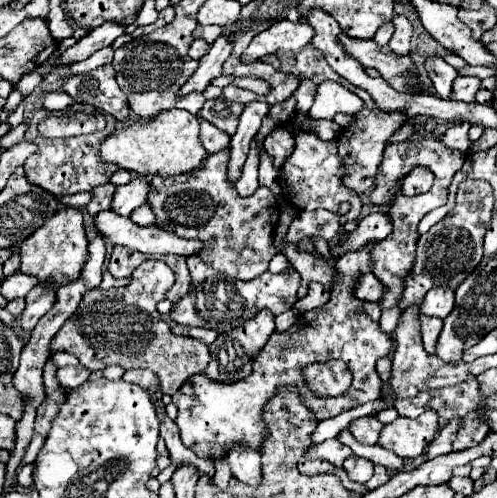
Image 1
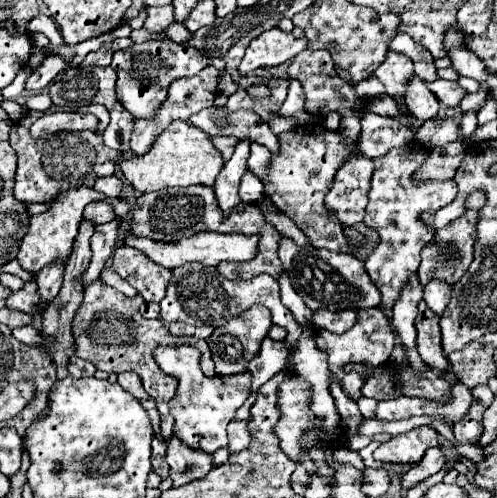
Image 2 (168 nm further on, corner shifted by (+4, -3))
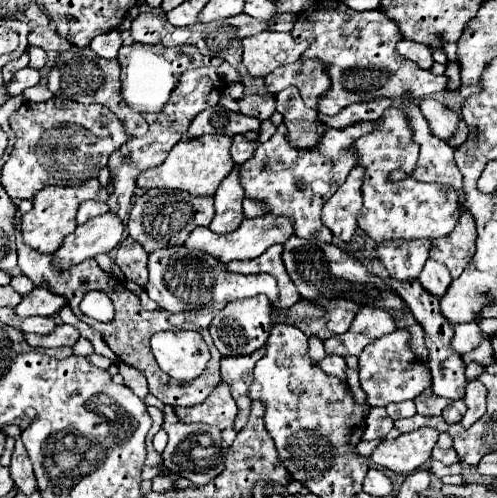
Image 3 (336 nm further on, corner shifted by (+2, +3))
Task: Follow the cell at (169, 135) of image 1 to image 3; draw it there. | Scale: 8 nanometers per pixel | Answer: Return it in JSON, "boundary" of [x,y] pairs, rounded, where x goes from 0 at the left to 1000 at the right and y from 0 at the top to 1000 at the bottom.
{"boundary":[[[416,271],[416,275],[372,275],[348,291],[332,327],[316,331],[312,339],[296,339],[280,351],[276,371],[284,380],[368,380],[384,392],[433,392],[449,355],[461,351],[469,339],[469,323],[461,311],[465,275],[457,271]]]}

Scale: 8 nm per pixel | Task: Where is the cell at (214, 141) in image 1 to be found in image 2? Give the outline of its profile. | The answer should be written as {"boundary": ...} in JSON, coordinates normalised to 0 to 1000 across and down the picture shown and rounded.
{"boundary":[[[429,275],[429,287],[433,287],[433,295],[445,303],[449,319],[461,323],[465,311],[469,311],[469,299],[473,299],[473,291],[477,291],[477,275]]]}

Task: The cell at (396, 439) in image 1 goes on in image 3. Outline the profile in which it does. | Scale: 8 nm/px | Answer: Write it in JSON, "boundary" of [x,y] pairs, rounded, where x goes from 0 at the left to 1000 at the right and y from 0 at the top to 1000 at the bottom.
{"boundary":[[[847,857],[823,869],[807,869],[799,882],[771,882],[751,902],[746,922],[763,938],[819,954],[843,942],[867,918],[879,878],[879,861]]]}

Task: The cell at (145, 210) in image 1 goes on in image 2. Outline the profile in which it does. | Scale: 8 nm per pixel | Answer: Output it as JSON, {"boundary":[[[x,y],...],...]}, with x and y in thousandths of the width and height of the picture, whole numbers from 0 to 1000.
{"boundary":[[[163,376],[163,380],[123,388],[99,408],[99,420],[91,428],[66,432],[58,440],[54,472],[46,476],[42,496],[38,496],[38,512],[34,512],[34,524],[42,528],[42,536],[62,544],[62,548],[74,548],[82,536],[91,536],[95,528],[103,528],[111,520],[135,520],[143,512],[151,472],[155,472],[159,448],[167,440],[167,420],[171,420],[171,412],[179,412],[187,404],[215,404],[243,440],[252,440],[260,432],[260,412],[247,400],[215,396],[215,392],[207,392],[183,376]]]}

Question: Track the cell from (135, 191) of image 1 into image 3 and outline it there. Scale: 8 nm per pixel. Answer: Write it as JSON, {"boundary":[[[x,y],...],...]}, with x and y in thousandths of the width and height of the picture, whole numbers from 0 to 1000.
{"boundary":[[[167,404],[159,424],[155,424],[155,448],[167,452],[175,440],[183,436],[195,436],[195,432],[207,432],[215,428],[219,416],[211,408],[199,408],[199,404]]]}

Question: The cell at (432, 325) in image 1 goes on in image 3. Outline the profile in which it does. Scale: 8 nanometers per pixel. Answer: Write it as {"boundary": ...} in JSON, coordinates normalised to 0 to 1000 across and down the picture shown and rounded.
{"boundary":[[[787,564],[787,576],[795,576],[795,588],[803,588],[803,596],[811,596],[811,604],[819,608],[819,616],[827,620],[831,637],[843,645],[843,653],[851,657],[855,669],[855,693],[863,701],[863,741],[871,753],[871,785],[875,793],[887,797],[903,797],[903,801],[928,801],[936,793],[936,729],[928,717],[920,717],[920,709],[911,709],[907,701],[907,669],[911,657],[899,649],[899,641],[891,641],[891,633],[883,629],[883,600],[867,596],[867,588],[859,588],[843,564],[827,564],[827,568],[807,568],[807,564]]]}

